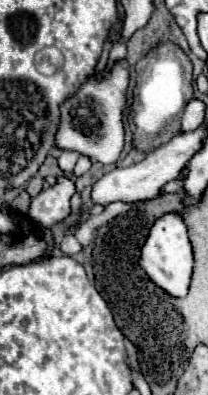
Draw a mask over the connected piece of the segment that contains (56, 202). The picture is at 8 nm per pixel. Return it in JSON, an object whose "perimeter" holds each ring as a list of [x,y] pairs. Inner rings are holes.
{"perimeter":[[[66,176],[58,178],[58,184],[42,190],[28,210],[28,218],[38,228],[52,228],[70,216],[70,196],[76,192],[74,182]]]}

